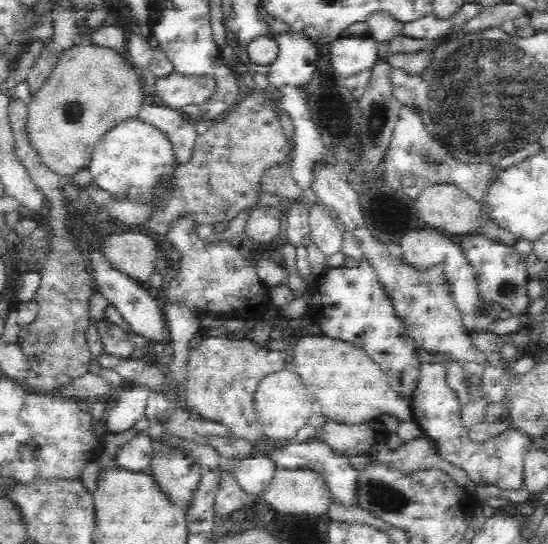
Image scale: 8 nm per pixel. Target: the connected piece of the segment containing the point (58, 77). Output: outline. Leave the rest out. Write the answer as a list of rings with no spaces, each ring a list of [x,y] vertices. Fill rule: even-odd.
[[[82,42],[62,54],[48,78],[29,98],[25,140],[46,169],[59,179],[72,180],[76,173],[89,168],[92,151],[106,133],[120,122],[137,116],[145,94],[146,88],[139,71],[127,63],[124,55]]]

